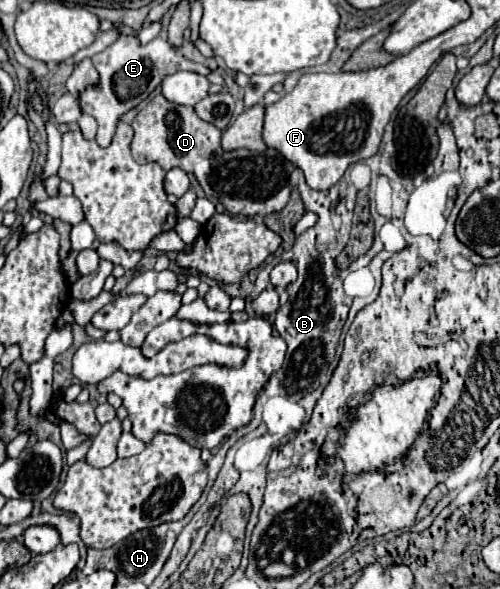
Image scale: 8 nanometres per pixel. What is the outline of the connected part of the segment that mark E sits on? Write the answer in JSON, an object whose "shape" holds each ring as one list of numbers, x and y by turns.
{"shape":[[118,36,114,44,110,44,106,50,98,52,92,58,92,64,100,74,100,82,96,86,86,88,80,94,80,108,84,114,90,114,96,118,98,122,96,144,102,148,110,146,120,116,132,110,134,106,138,106,142,100,146,100,168,74,174,74,180,70,192,70,206,76,210,72,204,64,190,62,188,58,184,58,180,52,176,52,170,46,168,40,160,36,148,44,140,44,136,36]]}

